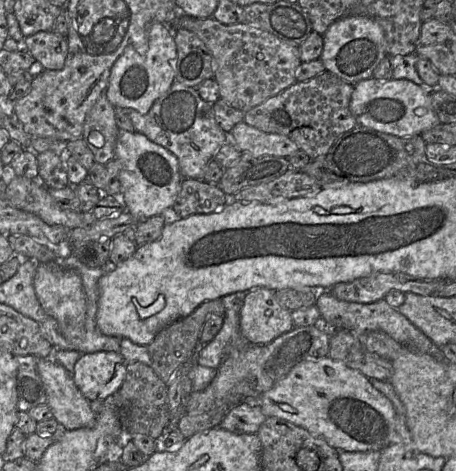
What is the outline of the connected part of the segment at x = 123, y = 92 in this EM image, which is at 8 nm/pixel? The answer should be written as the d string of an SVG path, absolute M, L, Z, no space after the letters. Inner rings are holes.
M154 22L148 28L146 44L128 45L111 69L105 94L114 107L125 107L146 114L153 103L175 81L177 46L172 27Z

